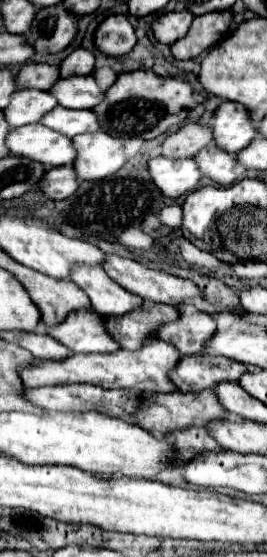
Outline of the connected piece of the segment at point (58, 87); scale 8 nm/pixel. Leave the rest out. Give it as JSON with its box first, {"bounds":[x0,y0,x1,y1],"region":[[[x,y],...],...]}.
{"bounds":[50,75,104,109],"region":[[[92,75],[76,79],[58,79],[50,93],[58,101],[58,105],[68,109],[92,109],[104,97],[104,91],[98,87]]]}

